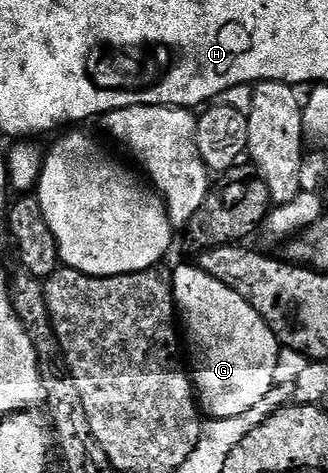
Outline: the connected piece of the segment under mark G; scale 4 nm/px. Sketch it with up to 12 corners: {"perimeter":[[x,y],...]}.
{"perimeter":[[196,264],[171,288],[200,408],[232,422],[273,389],[277,336]]}

